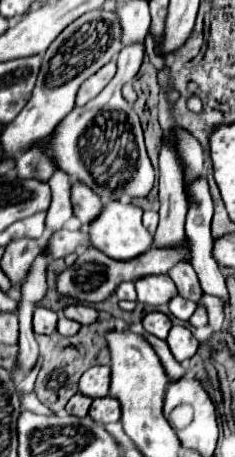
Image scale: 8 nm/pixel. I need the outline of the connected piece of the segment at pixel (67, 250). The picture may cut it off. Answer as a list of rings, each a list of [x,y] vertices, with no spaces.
[[[62,228],[62,230],[58,230],[56,234],[52,234],[48,238],[48,242],[46,242],[48,254],[52,254],[52,258],[64,258],[64,256],[76,252],[80,242],[84,242],[84,240],[86,240],[86,246],[90,246],[88,232],[84,232],[84,230],[70,232],[70,230]]]

